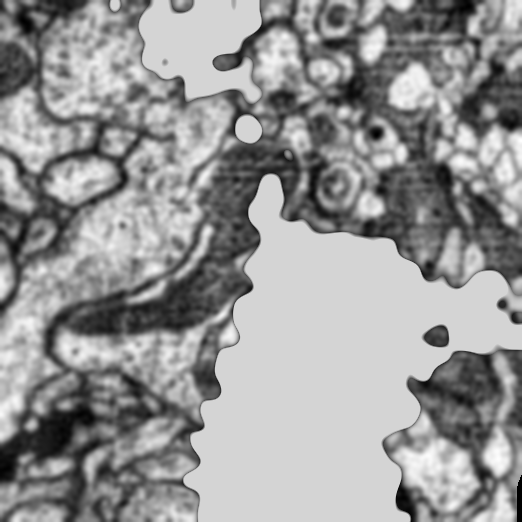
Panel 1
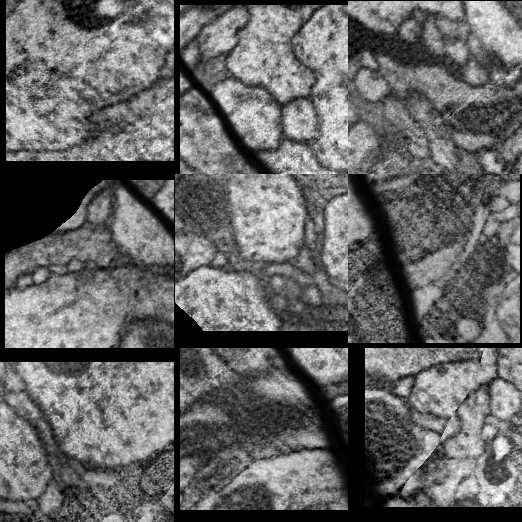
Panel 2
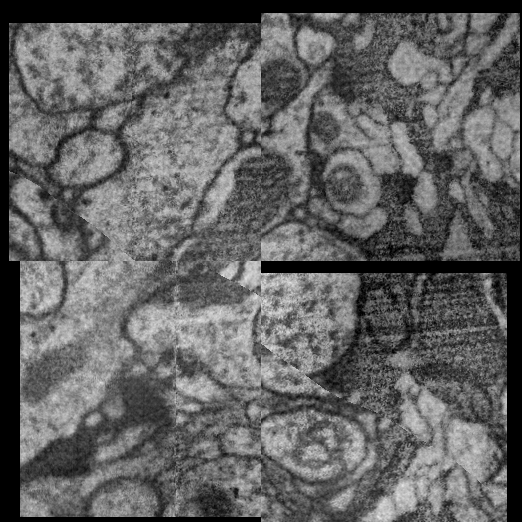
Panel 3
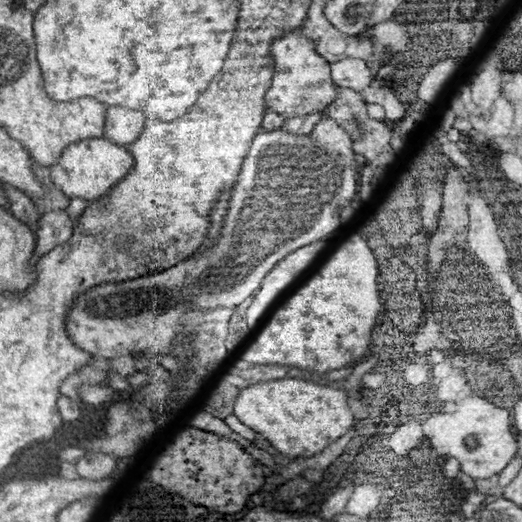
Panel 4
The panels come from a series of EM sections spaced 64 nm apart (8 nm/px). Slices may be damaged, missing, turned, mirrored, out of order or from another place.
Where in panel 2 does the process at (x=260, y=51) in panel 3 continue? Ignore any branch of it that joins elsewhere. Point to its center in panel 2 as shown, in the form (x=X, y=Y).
(x=449, y=391)

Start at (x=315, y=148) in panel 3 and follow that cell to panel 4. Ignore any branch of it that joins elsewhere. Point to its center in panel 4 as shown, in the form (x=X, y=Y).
(x=370, y=138)

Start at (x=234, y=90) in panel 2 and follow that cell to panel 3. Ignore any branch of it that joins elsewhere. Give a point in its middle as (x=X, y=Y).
(x=83, y=160)

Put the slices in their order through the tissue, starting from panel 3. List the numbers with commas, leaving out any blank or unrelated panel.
3, 1, 4, 2

